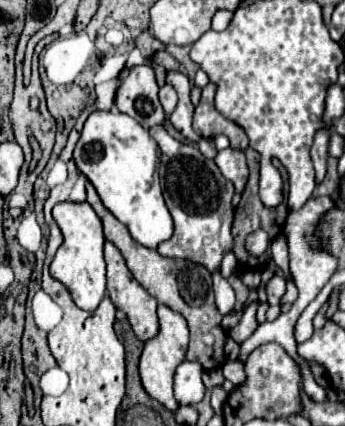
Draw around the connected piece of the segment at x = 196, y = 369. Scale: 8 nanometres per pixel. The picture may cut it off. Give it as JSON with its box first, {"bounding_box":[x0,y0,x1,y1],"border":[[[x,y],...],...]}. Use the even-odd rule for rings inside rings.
{"bounding_box":[174,362,206,404],"border":[[[184,362],[174,376],[174,394],[180,404],[198,404],[204,398],[206,386],[202,382],[202,366],[196,362]]]}

